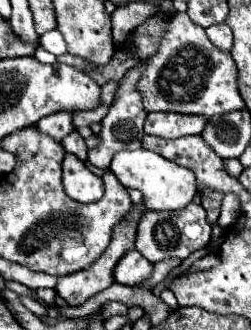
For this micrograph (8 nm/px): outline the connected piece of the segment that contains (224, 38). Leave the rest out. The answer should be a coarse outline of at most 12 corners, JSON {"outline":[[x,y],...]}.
{"outline":[[227,24],[207,28],[211,44],[223,52],[233,46],[233,34]]}

